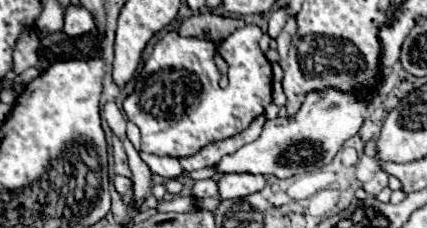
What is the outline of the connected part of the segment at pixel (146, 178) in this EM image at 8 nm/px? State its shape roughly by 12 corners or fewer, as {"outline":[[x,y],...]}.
{"outline":[[124,137],[128,165],[132,169],[134,201],[140,207],[152,193],[152,171]]}

